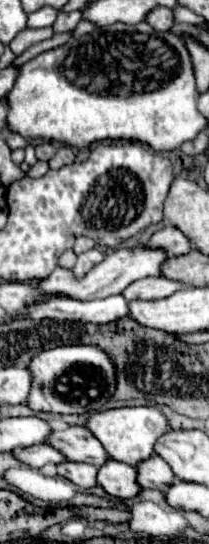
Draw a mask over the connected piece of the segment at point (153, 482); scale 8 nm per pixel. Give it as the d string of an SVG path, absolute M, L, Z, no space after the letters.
M151 456L149 460L141 462L137 466L137 480L141 484L141 488L159 488L159 490L167 490L177 478L173 474L173 470L169 468L169 464L161 458L161 456Z

